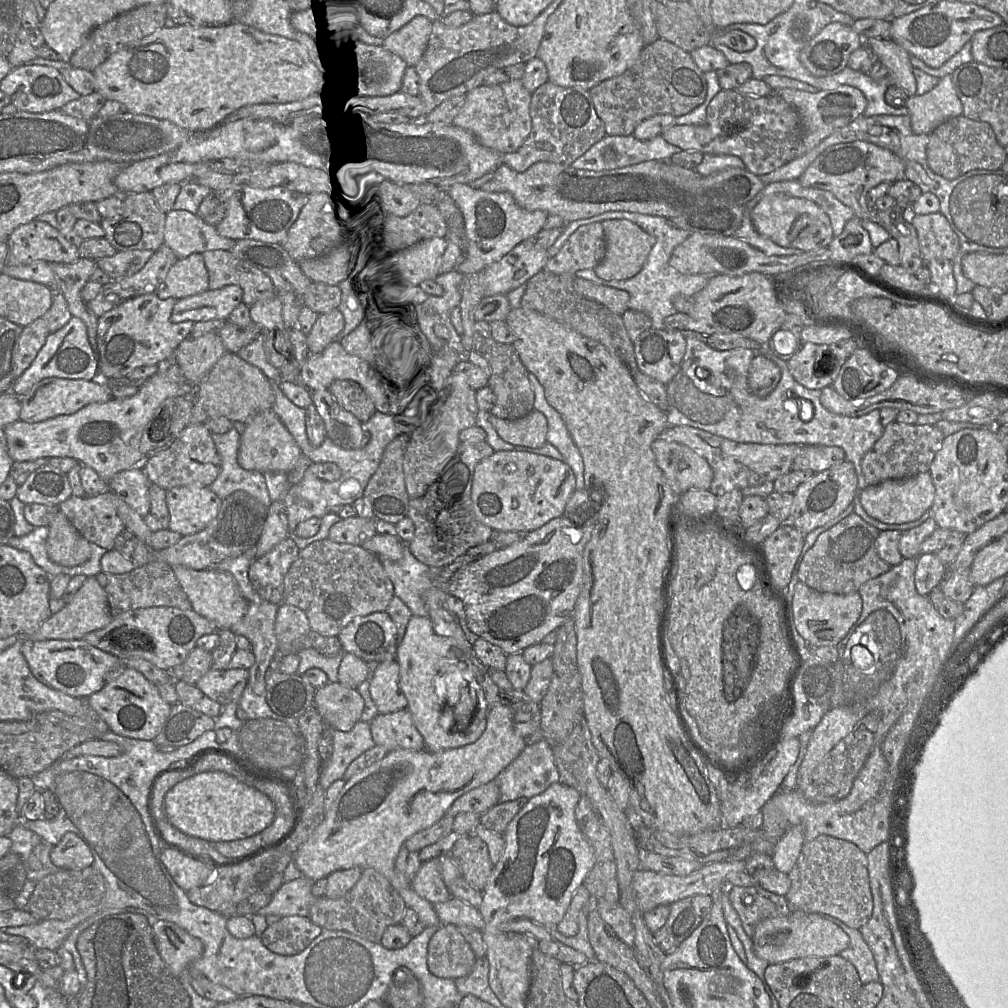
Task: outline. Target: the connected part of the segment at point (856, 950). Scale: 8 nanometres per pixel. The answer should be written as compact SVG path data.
M835 918L829 919L836 923L849 936L849 947L839 953L839 955L855 967L862 984L865 985L879 981L874 956L860 931L846 926Z

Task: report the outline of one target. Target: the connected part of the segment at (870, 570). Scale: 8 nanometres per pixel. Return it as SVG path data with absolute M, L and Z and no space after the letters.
M851 513L818 536L801 563L798 578L808 587L835 594L858 591L868 580L886 573L891 566L883 561L875 547L880 530Z

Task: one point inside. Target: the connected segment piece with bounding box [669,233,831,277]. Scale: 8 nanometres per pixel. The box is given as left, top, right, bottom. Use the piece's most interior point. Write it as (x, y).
(703, 254)

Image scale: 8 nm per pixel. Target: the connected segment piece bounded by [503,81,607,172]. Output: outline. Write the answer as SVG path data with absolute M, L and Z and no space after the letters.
M545 82L531 93L530 117L531 131L523 144L517 151L503 155L503 164L517 172L524 172L540 161L570 166L607 135L588 90L583 88L565 88Z

